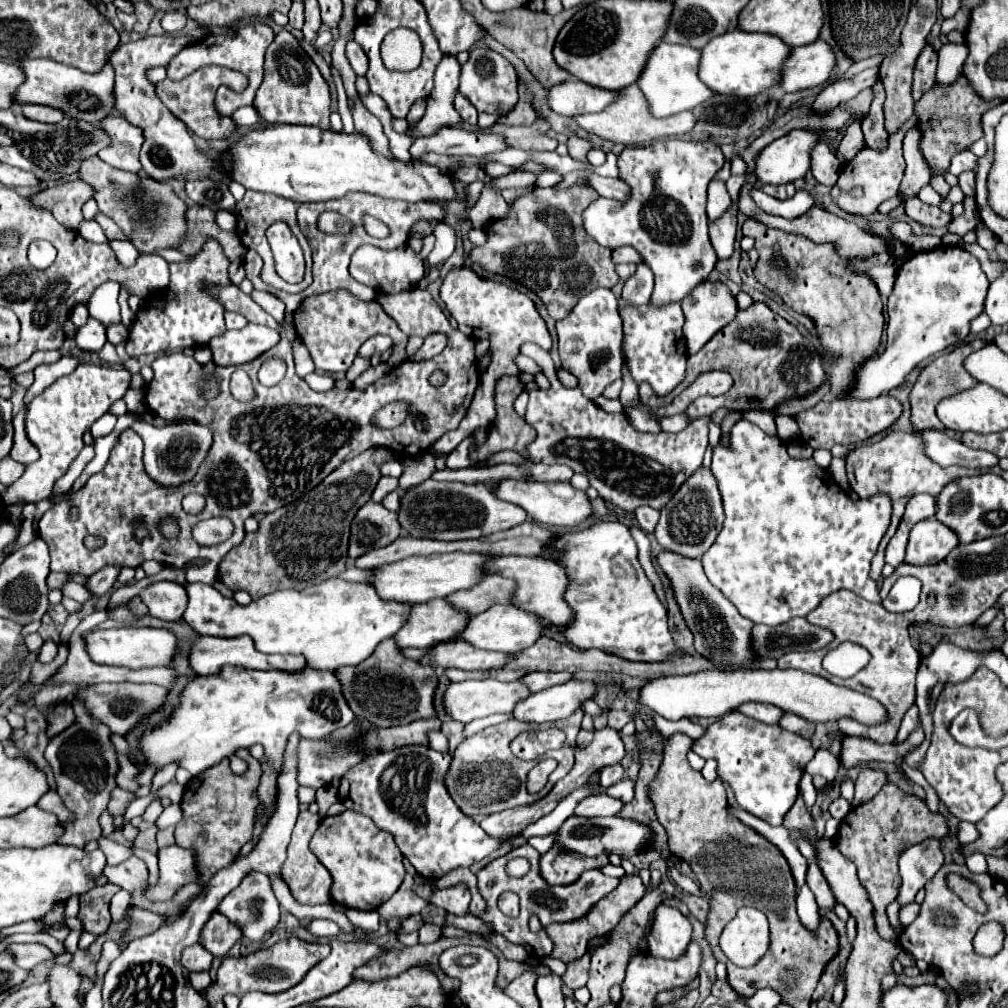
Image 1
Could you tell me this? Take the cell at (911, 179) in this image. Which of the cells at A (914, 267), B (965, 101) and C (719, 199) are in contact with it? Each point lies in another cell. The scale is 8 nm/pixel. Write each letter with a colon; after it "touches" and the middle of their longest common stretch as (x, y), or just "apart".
A: apart
B: touches (922, 152)
C: apart

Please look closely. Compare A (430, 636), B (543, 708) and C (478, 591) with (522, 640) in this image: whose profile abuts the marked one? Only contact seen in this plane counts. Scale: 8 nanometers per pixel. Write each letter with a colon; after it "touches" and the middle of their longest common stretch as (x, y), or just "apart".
A: touches (463, 627)
B: apart
C: touches (489, 607)

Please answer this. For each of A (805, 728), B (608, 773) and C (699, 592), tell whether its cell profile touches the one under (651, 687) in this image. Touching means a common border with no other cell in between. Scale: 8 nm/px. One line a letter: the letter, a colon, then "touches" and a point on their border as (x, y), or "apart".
A: touches (799, 716)
B: apart
C: touches (747, 668)

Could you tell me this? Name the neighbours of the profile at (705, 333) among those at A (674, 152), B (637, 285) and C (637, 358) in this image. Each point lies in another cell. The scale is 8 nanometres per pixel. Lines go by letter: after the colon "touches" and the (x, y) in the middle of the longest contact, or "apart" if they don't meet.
A: touches (693, 287)
B: apart
C: touches (682, 329)

